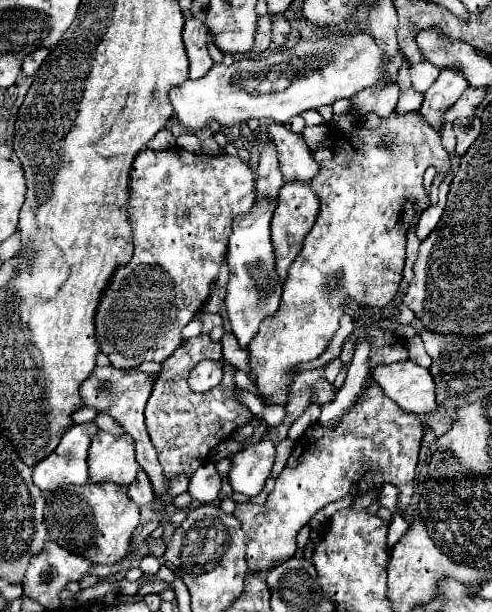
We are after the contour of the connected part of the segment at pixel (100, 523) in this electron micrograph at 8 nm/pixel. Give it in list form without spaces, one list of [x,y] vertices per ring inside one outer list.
[[[115,483],[65,485],[47,495],[45,525],[49,541],[85,557],[93,565],[113,565],[127,555],[131,535],[139,525],[139,507]]]

